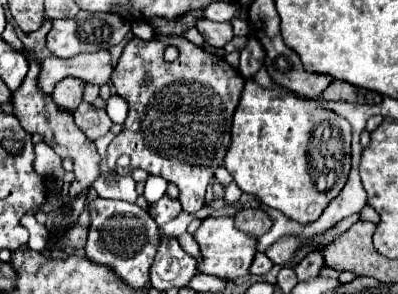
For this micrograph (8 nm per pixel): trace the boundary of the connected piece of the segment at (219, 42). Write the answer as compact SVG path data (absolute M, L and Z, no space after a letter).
M207 18L197 22L197 30L205 38L205 42L213 48L223 48L235 36L231 22L221 22L219 24L219 22L211 22Z

